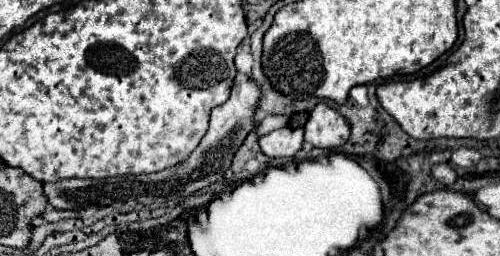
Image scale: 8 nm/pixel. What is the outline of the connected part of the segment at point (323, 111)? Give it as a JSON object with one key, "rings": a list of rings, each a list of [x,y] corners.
{"rings":[[[318,103],[306,125],[304,125],[304,141],[318,149],[338,149],[350,137],[350,125],[346,119],[328,107],[326,103]]]}

